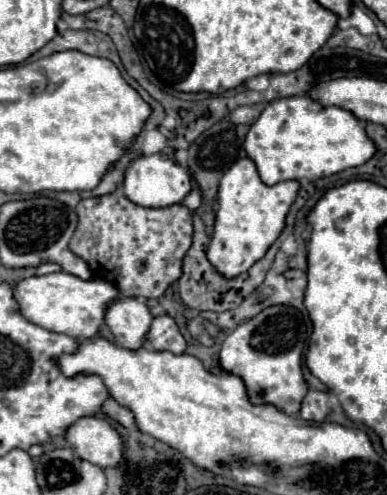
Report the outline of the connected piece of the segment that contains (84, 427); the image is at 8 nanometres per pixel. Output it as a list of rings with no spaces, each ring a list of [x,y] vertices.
[[[79,418],[65,430],[65,440],[77,458],[101,468],[117,466],[121,460],[121,436],[105,418]]]

